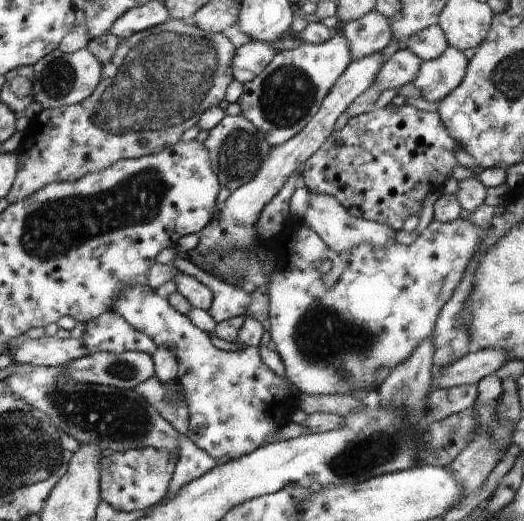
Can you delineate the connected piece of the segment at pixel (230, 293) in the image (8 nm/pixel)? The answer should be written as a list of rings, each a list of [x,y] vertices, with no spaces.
[[[178,254],[170,263],[178,271],[193,276],[196,280],[203,282],[212,290],[213,301],[207,312],[212,316],[216,324],[246,315],[246,309],[251,300],[251,293],[247,293],[245,290],[225,283],[214,275],[198,268],[188,258],[183,258]]]

